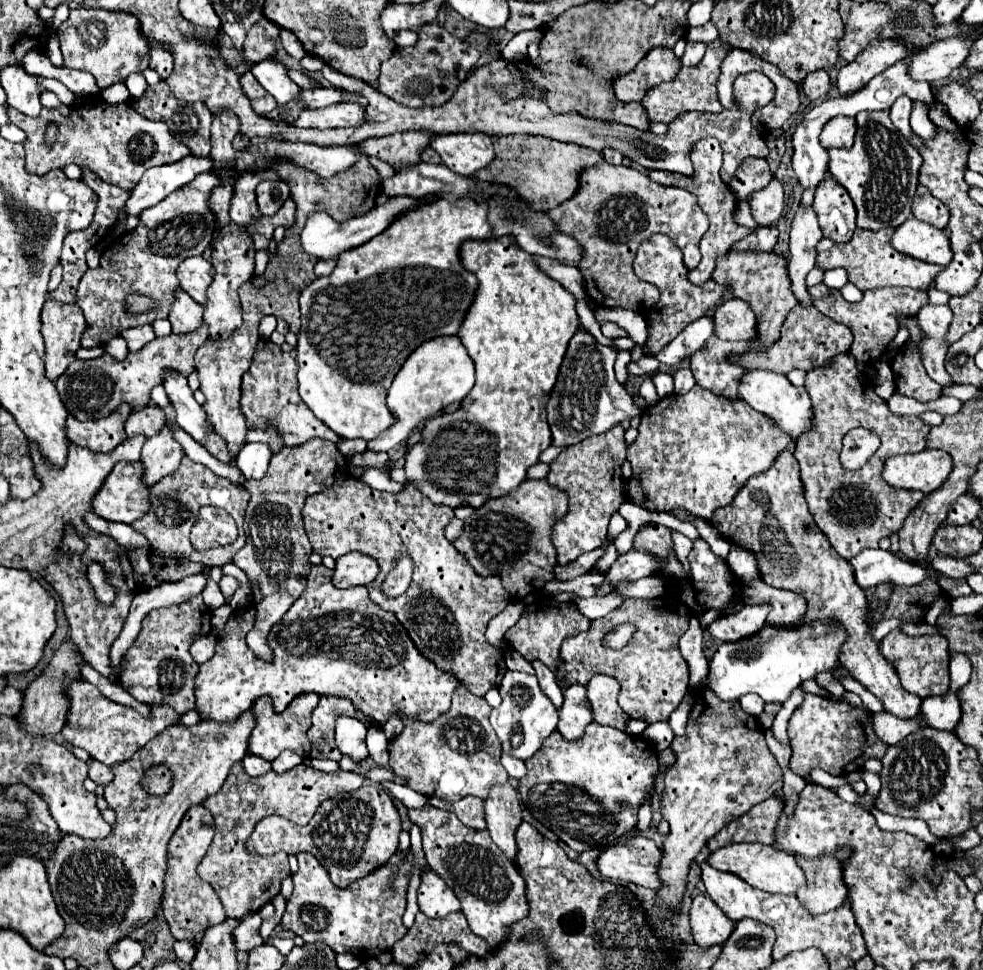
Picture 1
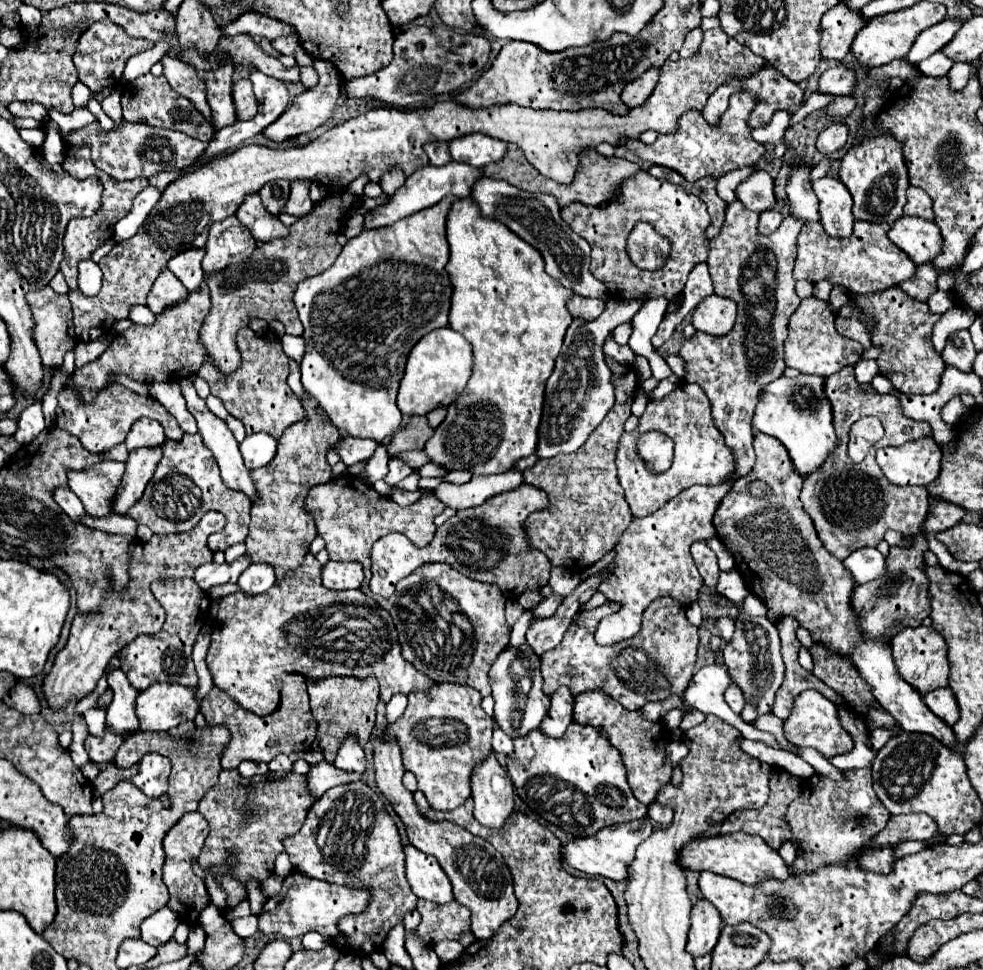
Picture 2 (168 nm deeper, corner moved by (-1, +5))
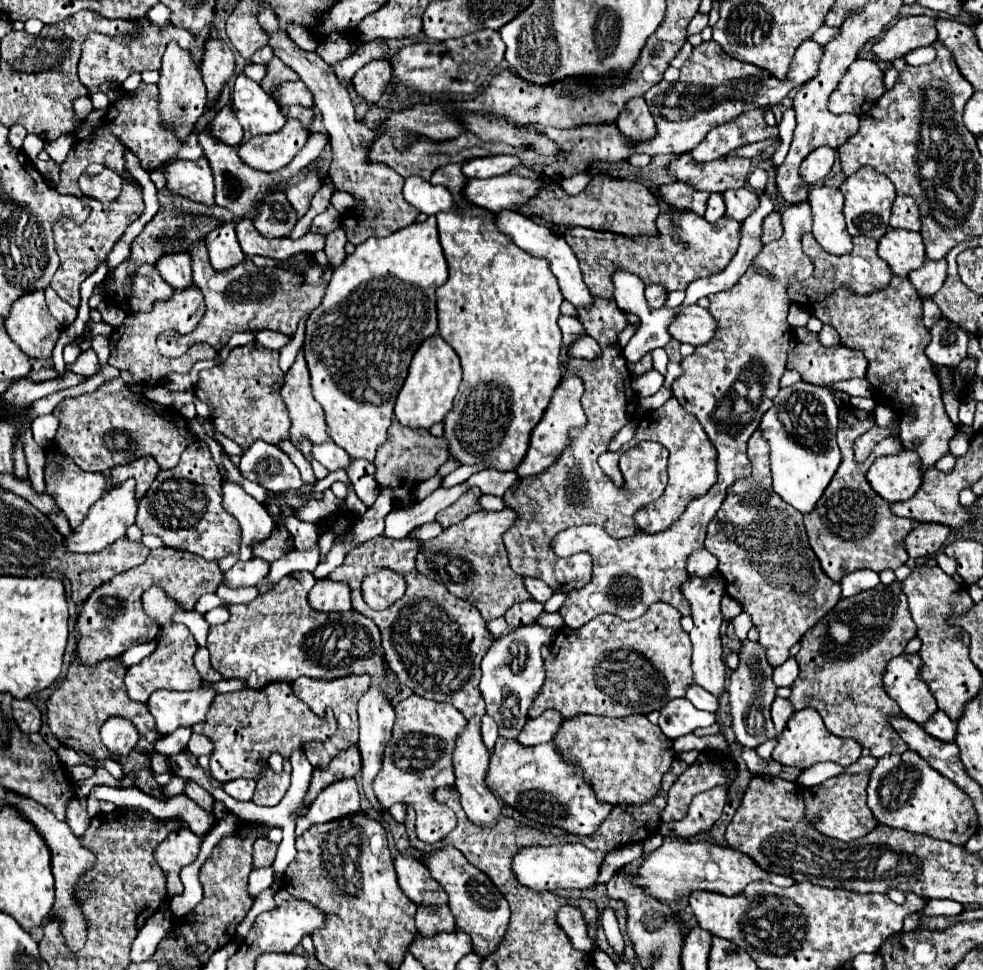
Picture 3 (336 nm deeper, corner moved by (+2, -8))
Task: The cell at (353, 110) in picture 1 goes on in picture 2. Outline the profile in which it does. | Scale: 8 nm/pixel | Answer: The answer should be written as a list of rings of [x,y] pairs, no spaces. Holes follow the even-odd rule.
[[[315,59],[315,71],[319,75],[319,83],[309,89],[309,91],[303,91],[301,95],[297,95],[291,105],[283,111],[283,115],[271,123],[267,129],[263,129],[263,135],[271,141],[277,141],[277,143],[283,143],[291,137],[299,137],[299,135],[305,135],[305,133],[311,133],[313,129],[317,129],[319,125],[323,125],[331,115],[333,115],[333,109],[335,109],[335,101],[337,101],[337,95],[339,95],[339,78],[340,74],[335,69],[333,63],[325,61],[325,59]]]

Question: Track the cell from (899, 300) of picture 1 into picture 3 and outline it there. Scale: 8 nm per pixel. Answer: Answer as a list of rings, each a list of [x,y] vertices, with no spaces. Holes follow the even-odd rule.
[[[926,260],[922,268],[910,272],[908,276],[920,298],[930,298],[932,294],[936,294],[936,290],[940,290],[940,286],[944,284],[944,278],[946,278],[946,260],[940,262]]]

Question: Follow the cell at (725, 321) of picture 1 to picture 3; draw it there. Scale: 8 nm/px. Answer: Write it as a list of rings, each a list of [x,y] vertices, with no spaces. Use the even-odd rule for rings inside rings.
[[[698,304],[688,306],[682,314],[676,316],[676,322],[670,324],[668,332],[678,342],[686,342],[692,346],[708,344],[716,334],[716,318],[706,308],[700,308]]]

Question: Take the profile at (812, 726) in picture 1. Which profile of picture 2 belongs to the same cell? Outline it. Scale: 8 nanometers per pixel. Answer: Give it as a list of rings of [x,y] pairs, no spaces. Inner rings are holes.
[[[803,691],[795,699],[791,715],[783,723],[783,733],[785,733],[785,739],[789,743],[799,745],[799,747],[813,747],[827,759],[841,755],[841,753],[849,753],[853,749],[851,735],[839,725],[835,705],[829,699],[825,699],[819,691]]]

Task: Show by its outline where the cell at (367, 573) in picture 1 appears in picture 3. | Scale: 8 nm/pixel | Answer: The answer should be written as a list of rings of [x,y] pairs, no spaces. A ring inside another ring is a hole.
[[[330,578],[316,580],[314,588],[308,594],[308,602],[314,610],[320,610],[320,612],[344,612],[352,608],[348,584],[334,582]]]

